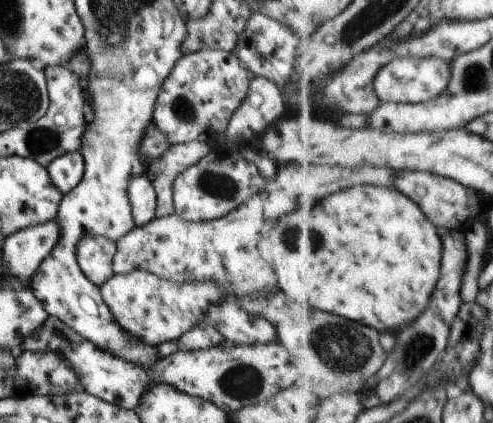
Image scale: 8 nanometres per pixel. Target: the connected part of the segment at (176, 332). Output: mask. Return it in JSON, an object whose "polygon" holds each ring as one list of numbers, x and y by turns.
{"polygon":[[148,271,114,275,99,288,115,321,126,333,155,347,168,341,177,341,185,332,204,322,204,315,210,305,229,298,226,289,221,289,214,283,177,283,158,278]]}

